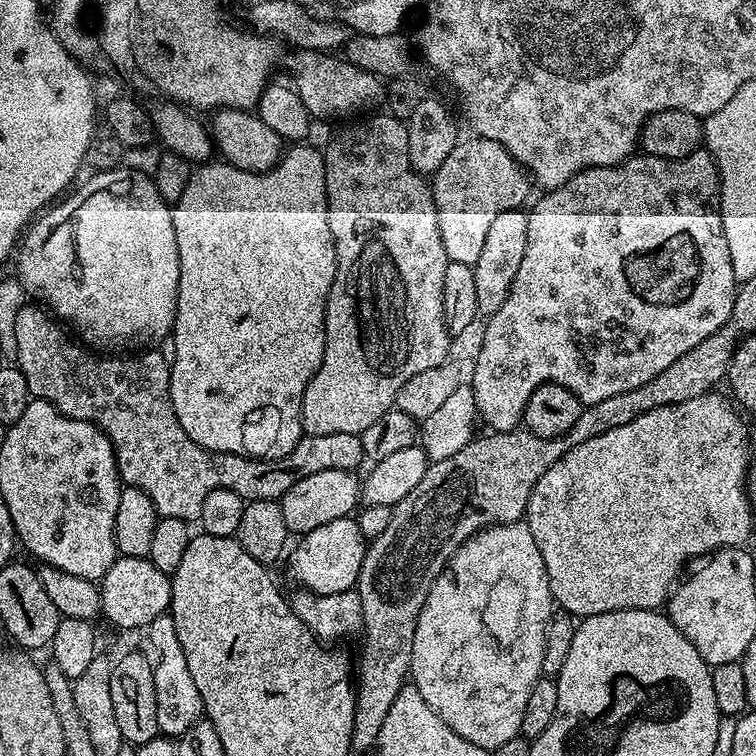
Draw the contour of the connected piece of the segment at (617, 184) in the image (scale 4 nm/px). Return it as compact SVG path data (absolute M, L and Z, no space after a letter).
M706 150L691 152L681 160L633 154L618 164L582 170L574 174L570 182L545 191L544 197L536 205L531 205L526 230L526 254L522 254L518 274L514 274L514 286L510 286L510 294L506 294L506 302L502 302L502 307L487 317L482 348L474 354L476 365L472 368L470 385L476 411L479 419L489 424L492 432L517 431L524 418L526 402L530 402L530 394L534 394L534 390L543 384L566 386L566 390L570 390L570 394L574 394L574 398L578 398L584 406L602 402L613 394L626 394L626 390L638 390L638 386L646 386L650 378L662 374L666 366L678 362L678 358L694 350L698 342L706 342L710 334L714 334L728 321L734 310L738 281L734 266L730 266L730 246L726 246L726 234L718 211L720 177L716 171L715 158Z

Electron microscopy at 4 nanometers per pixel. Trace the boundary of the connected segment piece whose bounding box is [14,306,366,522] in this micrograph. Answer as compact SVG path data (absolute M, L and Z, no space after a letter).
M22 307L14 323L15 341L18 342L17 358L14 364L26 378L29 397L50 402L63 416L85 420L107 432L108 441L111 442L116 455L116 470L120 473L121 481L127 487L141 488L150 498L150 502L154 502L157 517L178 518L189 522L199 521L202 514L202 502L206 502L206 494L210 494L210 490L219 488L234 490L234 494L241 496L245 502L250 500L279 501L294 482L310 474L318 474L318 470L351 472L359 469L360 463L365 463L364 447L359 436L354 434L301 435L298 446L294 446L290 454L277 460L256 460L253 456L245 456L239 452L206 450L198 446L198 442L194 442L194 438L190 438L186 430L182 430L174 414L174 406L168 393L172 369L169 357L165 353L164 357L162 353L156 352L160 350L144 350L139 354L125 355L128 356L125 360L97 358L90 354L83 343L73 339L43 307L32 307L36 308Z

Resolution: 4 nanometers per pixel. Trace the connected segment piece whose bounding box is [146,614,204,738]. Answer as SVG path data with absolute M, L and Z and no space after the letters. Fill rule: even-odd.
M171 614L154 618L154 622L148 624L146 635L148 635L148 644L152 647L151 655L154 657L152 669L154 670L154 702L158 702L158 726L165 737L179 738L204 716L202 694L198 694L198 685L190 675L190 666L186 666L186 654L182 654L182 642L178 642L178 634L174 630L174 618Z

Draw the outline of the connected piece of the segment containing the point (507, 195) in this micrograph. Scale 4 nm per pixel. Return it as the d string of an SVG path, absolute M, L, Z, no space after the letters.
M478 135L471 139L457 142L430 180L438 230L442 230L442 244L453 264L476 264L494 218L529 203L529 173L498 142Z

